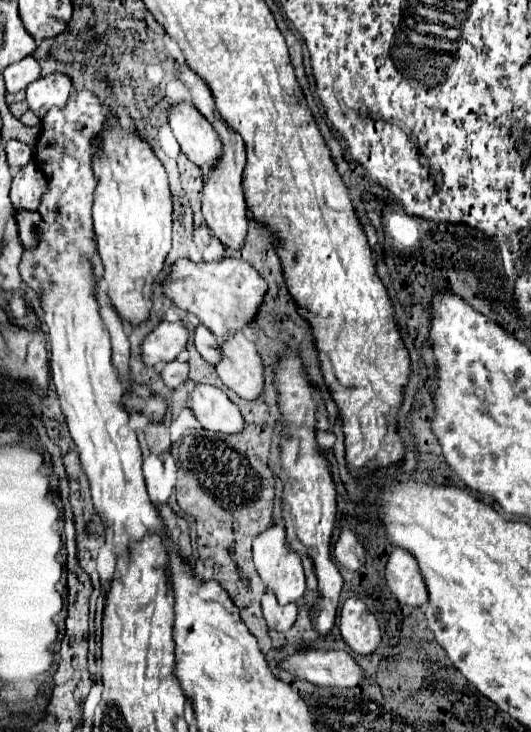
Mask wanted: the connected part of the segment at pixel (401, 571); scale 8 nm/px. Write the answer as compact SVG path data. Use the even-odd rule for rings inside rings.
M395 548L385 566L385 580L391 594L407 606L421 606L427 602L427 588L419 574L419 566L409 552Z

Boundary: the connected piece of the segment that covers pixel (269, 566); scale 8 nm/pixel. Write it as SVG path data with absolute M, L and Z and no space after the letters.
M283 524L269 526L265 532L261 532L253 540L253 562L257 566L257 572L263 580L263 584L275 592L279 604L297 602L303 596L303 592L305 592L303 566L301 566L301 560L297 560L297 554L285 542L285 526Z

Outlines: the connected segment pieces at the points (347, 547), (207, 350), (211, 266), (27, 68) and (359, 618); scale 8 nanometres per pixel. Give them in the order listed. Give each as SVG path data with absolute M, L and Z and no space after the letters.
M343 530L333 546L335 562L347 570L359 570L365 564L365 550L351 530Z
M197 326L195 328L195 334L193 334L193 340L195 340L195 346L199 350L199 354L209 362L209 364L217 364L219 362L219 342L217 338L205 328L205 326Z
M231 256L213 262L191 262L179 258L163 282L163 296L175 302L181 310L195 314L217 338L227 338L235 330L241 330L245 322L255 316L265 292L267 284L257 270L249 262Z
M27 56L27 58L19 60L17 64L11 64L11 66L7 66L3 70L5 88L11 94L15 94L19 90L25 90L39 76L41 76L41 66L39 66L39 62L33 56Z
M349 598L341 608L341 636L357 654L371 654L381 644L377 618L361 598Z

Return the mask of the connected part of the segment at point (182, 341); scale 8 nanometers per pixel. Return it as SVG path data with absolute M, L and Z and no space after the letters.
M181 320L177 322L161 322L155 330L151 330L141 344L141 362L145 366L161 366L177 358L181 350L185 350L189 332Z

